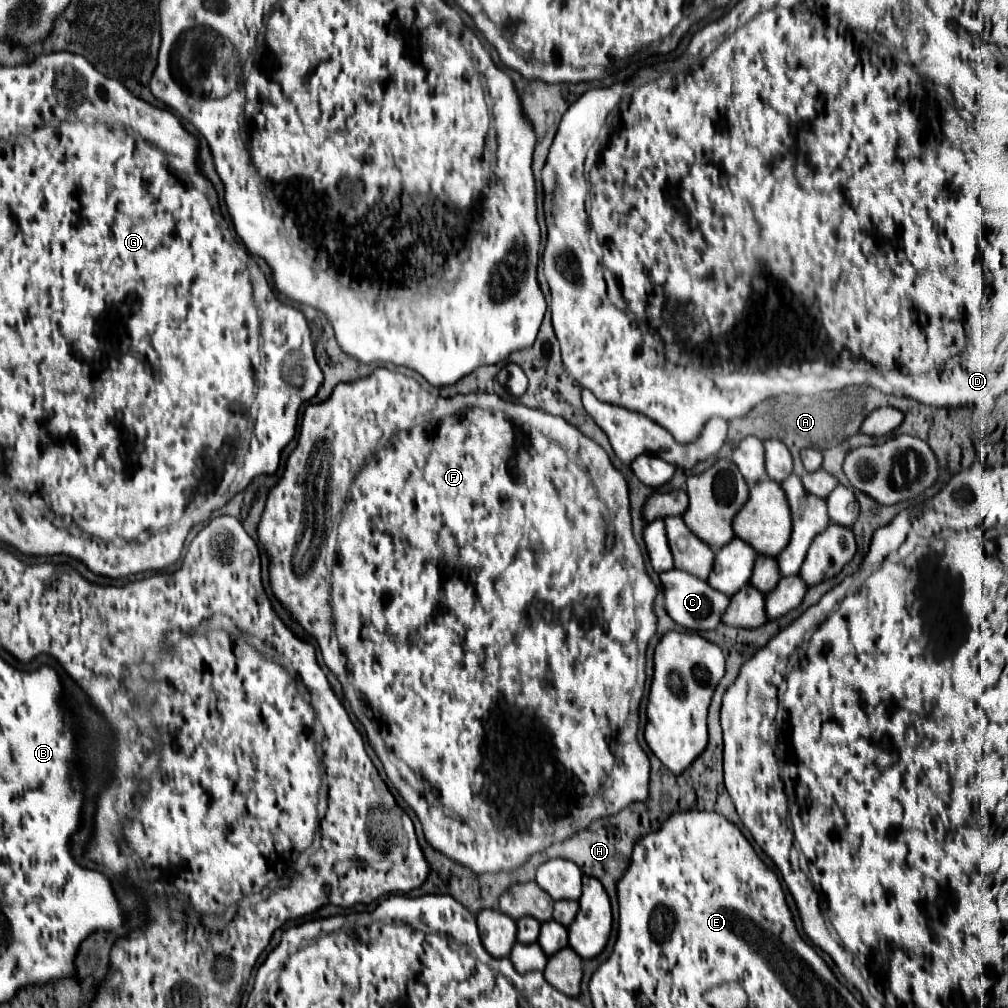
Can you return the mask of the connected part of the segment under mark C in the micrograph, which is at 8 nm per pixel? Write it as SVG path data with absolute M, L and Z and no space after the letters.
M679 569L665 571L659 575L659 579L663 585L663 595L665 595L665 611L677 625L691 629L691 631L715 629L719 625L719 617L723 609L727 609L729 597L711 589L707 581L699 581L697 577L691 577L689 573L683 573Z

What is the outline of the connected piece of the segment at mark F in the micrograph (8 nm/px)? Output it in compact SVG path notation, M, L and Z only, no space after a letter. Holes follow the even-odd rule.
M375 369L369 377L337 385L329 401L309 405L305 409L299 445L287 459L281 481L267 497L259 523L259 539L271 557L271 587L275 597L299 621L299 625L317 639L327 667L341 681L344 698L355 717L363 723L367 739L379 755L390 783L395 785L405 803L417 813L425 839L433 845L433 849L441 851L453 861L459 861L461 865L467 865L475 873L513 871L533 853L543 851L555 841L561 843L575 831L585 829L593 819L615 815L629 803L647 799L649 759L639 747L637 733L639 706L645 687L645 647L655 635L657 621L653 615L657 587L645 573L641 549L631 533L627 481L619 471L613 469L607 453L597 443L591 445L588 437L587 441L575 441L575 453L571 453L571 457L591 461L591 465L579 473L579 469L567 461L563 441L559 441L559 437L551 437L549 441L545 435L541 435L533 421L529 421L531 409L523 405L505 401L505 411L501 409L499 413L491 413L491 409L465 409L461 413L451 413L451 399L433 397L419 387L415 379L389 369ZM431 419L437 419L437 443L435 425L427 425ZM385 445L387 449L379 451ZM607 539L611 549L615 547L613 553L619 553L627 561L627 573L621 559L609 557L611 549L607 547ZM609 601L613 601L617 609L605 609L609 607L605 605ZM331 637L335 637L339 647L331 643ZM617 738L620 744L623 742L619 761L611 749L611 743ZM497 811L503 811L503 827L489 827L489 823L497 825ZM451 813L455 813L455 821L463 821L467 829L451 829Z

